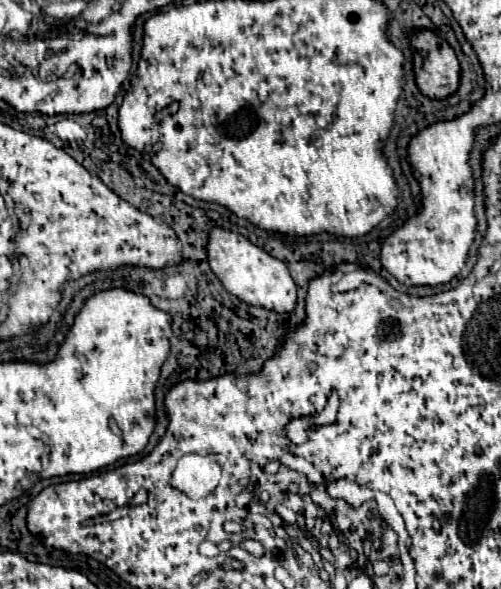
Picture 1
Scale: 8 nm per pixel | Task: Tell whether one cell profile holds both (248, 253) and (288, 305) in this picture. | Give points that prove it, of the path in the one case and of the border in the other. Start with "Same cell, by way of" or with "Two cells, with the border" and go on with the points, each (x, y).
Same cell, by way of (264, 277)

